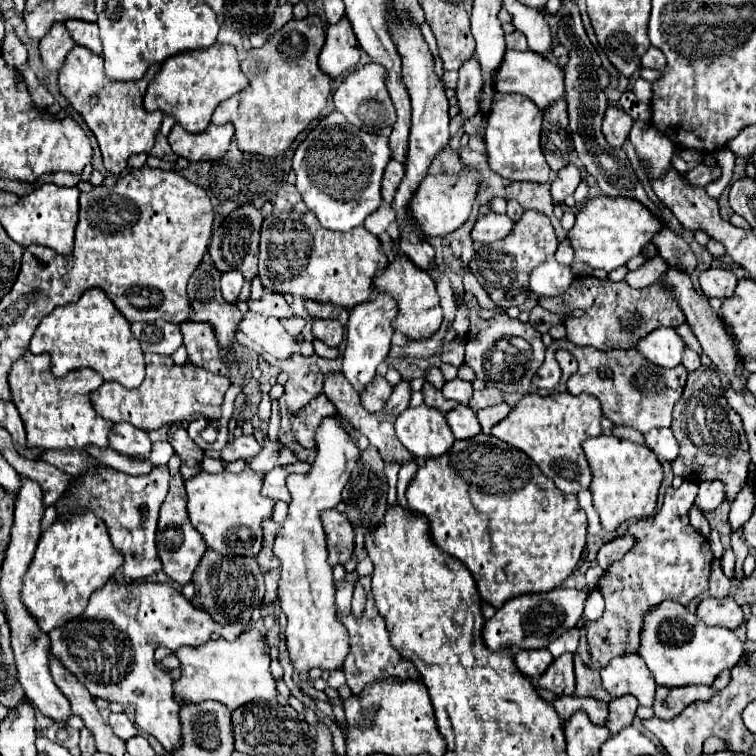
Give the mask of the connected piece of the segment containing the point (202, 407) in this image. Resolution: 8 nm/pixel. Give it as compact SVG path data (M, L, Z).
M146 354L146 378L138 388L124 388L122 384L104 382L100 388L96 388L90 398L94 404L94 410L118 424L118 422L130 422L140 430L158 430L162 426L170 424L182 424L194 414L206 416L210 420L220 418L222 414L222 400L226 390L230 388L228 376L220 376L214 372L208 372L206 368L200 368L196 364L174 364L170 356L160 354Z

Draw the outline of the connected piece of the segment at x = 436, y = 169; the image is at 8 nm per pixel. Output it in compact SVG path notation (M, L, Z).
M446 148L442 150L436 160L432 162L432 166L428 168L430 174L440 174L440 172L460 172L462 168L462 160L460 160L460 154L452 148Z

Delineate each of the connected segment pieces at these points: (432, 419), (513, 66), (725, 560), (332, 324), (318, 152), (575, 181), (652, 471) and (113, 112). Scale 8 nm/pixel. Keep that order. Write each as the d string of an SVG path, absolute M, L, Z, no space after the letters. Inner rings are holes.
M426 404L416 408L408 406L396 418L396 436L418 458L442 456L456 440L448 428L446 416Z
M506 50L504 62L502 62L502 66L500 66L498 74L496 74L496 92L500 92L500 94L510 94L510 92L524 94L538 108L546 110L548 106L554 104L554 100L564 98L564 72L556 62L536 54L532 50L526 50L526 52Z
M730 548L722 554L722 570L728 578L734 578L734 552Z
M314 320L312 334L328 346L340 346L344 338L344 326L338 320Z
M332 112L296 148L292 168L298 176L296 188L320 224L330 230L348 232L378 210L382 202L380 180L388 160L388 138L356 130L340 112Z
M568 164L568 168L560 170L556 174L556 178L552 180L552 186L550 186L550 192L552 192L552 198L554 200L560 200L564 202L566 196L574 194L576 186L580 184L582 176L580 176L580 170L574 166L574 164Z
M616 436L588 438L584 440L582 448L592 470L592 502L606 532L614 532L630 518L642 520L654 512L658 488L662 482L662 466L654 452L650 452L646 446Z
M74 46L66 56L64 66L60 68L60 76L58 76L60 92L70 100L72 108L84 118L88 128L94 132L100 144L104 166L112 174L122 174L132 154L150 152L154 146L156 132L160 130L160 122L164 114L146 112L142 104L144 84L148 82L146 80L140 80L140 82L108 80L104 72L102 56L94 54L84 46Z

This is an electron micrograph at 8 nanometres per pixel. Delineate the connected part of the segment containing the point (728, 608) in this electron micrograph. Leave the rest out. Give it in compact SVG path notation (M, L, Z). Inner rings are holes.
M732 596L726 598L702 598L698 604L696 616L706 624L706 626L724 626L730 630L736 630L744 624L744 612L738 606L738 602Z

